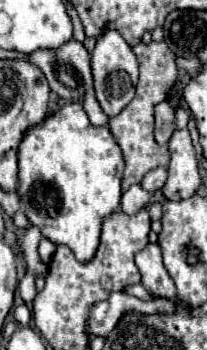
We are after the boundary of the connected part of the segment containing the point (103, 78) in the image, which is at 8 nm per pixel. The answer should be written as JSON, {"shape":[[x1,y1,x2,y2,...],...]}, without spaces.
{"shape":[[109,29,97,41,97,45,91,53,91,69,93,69,93,81,95,81,95,95,97,95,97,101,101,103,101,109,109,117,121,113,121,109,135,97,135,87,133,87,131,79,138,79,139,67,133,49,119,35,119,31]]}

